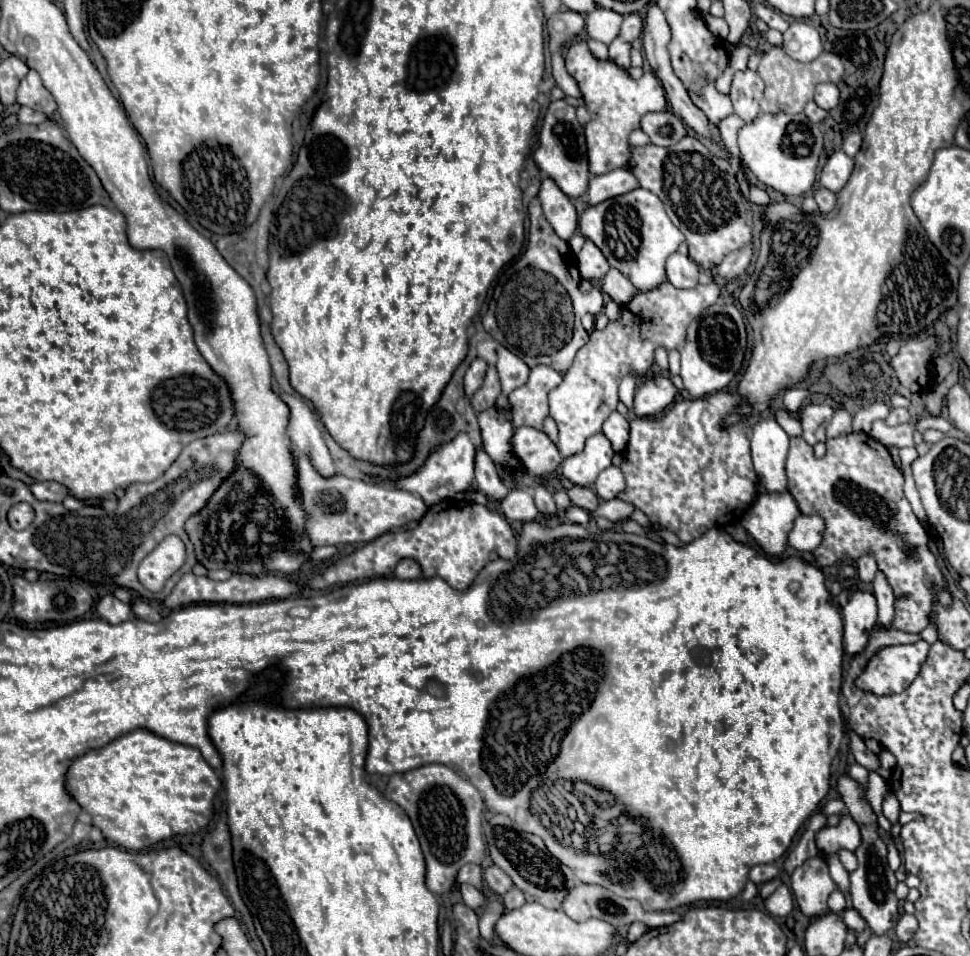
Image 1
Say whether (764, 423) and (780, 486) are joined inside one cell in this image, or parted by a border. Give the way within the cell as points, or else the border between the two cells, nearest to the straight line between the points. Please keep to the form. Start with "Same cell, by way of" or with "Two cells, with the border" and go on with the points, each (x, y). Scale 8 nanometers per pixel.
Same cell, by way of (770, 474)

